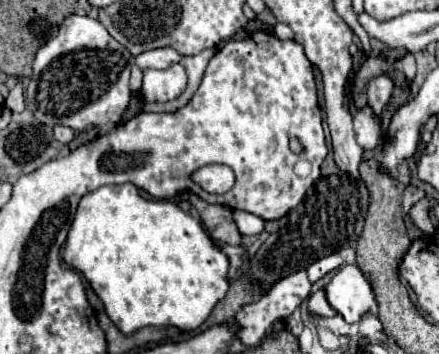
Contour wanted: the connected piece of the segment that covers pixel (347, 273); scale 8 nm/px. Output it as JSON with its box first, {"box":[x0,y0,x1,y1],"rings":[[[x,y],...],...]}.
{"box":[324,265,374,323],"rings":[[[342,265],[324,285],[324,293],[348,323],[356,323],[374,305],[374,291],[356,265]]]}

